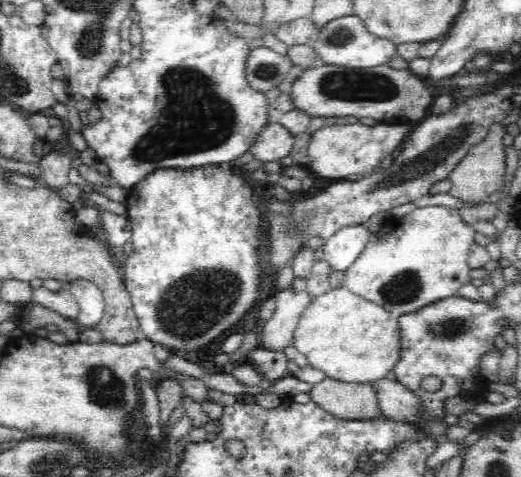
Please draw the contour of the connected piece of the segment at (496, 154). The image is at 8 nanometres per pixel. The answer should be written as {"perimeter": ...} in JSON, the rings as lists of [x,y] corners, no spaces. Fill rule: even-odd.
{"perimeter":[[[493,124],[490,127],[487,137],[479,142],[470,152],[458,163],[458,166],[450,173],[451,188],[450,194],[460,199],[467,208],[482,204],[494,193],[499,193],[503,188],[503,176],[505,173],[505,146],[502,139],[505,135],[505,128]]]}

